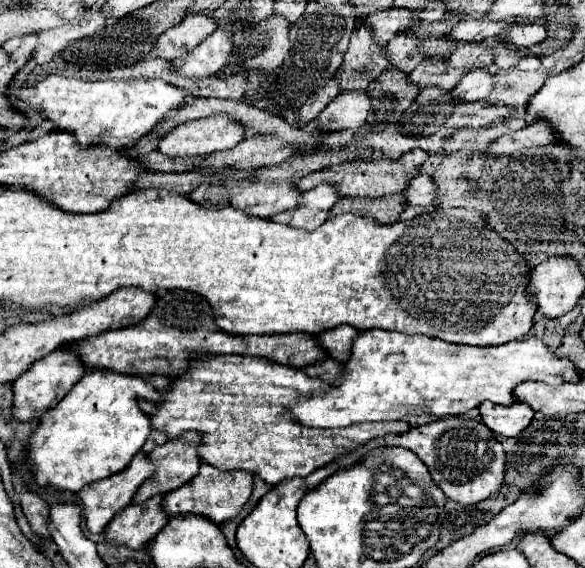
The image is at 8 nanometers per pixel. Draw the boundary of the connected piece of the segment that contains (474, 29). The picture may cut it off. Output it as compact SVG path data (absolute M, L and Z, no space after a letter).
M482 16L480 20L460 20L452 28L450 38L454 42L482 42L486 38L500 36L510 26L512 24L492 24L492 20L488 20L486 16Z

